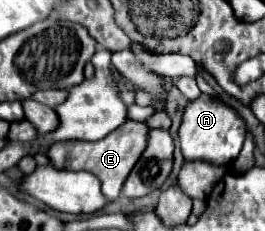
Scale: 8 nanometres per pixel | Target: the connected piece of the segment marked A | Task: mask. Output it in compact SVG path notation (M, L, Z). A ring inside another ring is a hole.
M201 93L195 101L189 101L183 113L183 123L179 127L179 141L185 159L207 159L217 165L227 165L237 159L245 143L247 125L243 117L219 97Z

